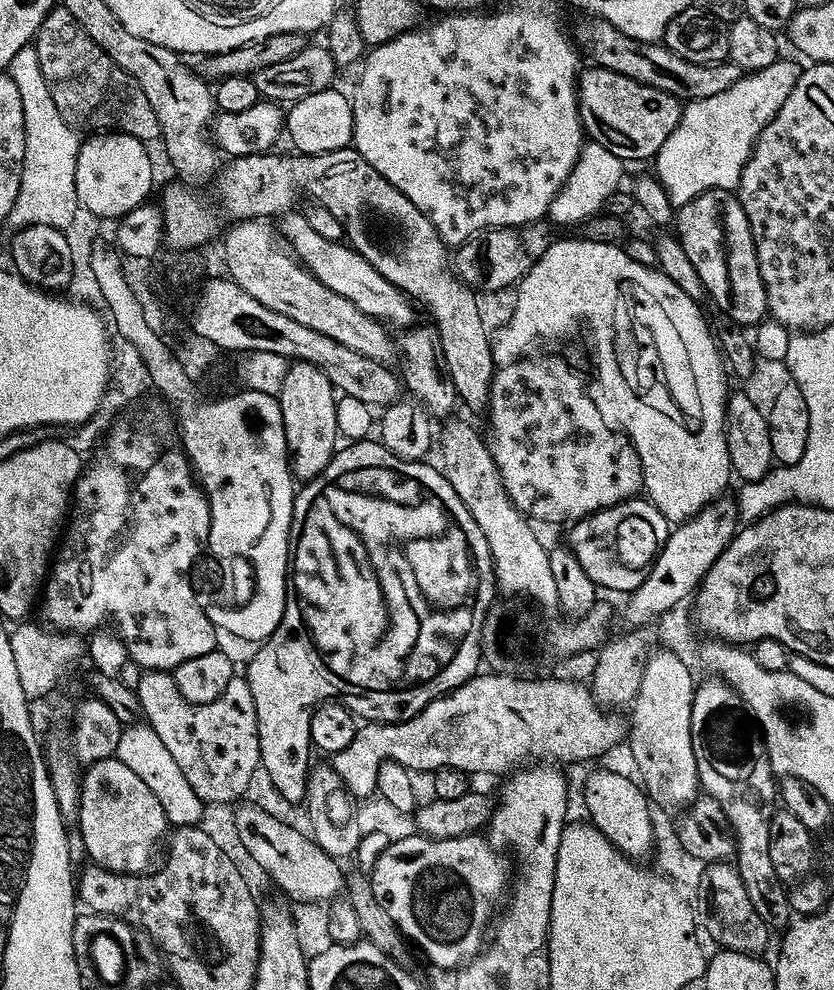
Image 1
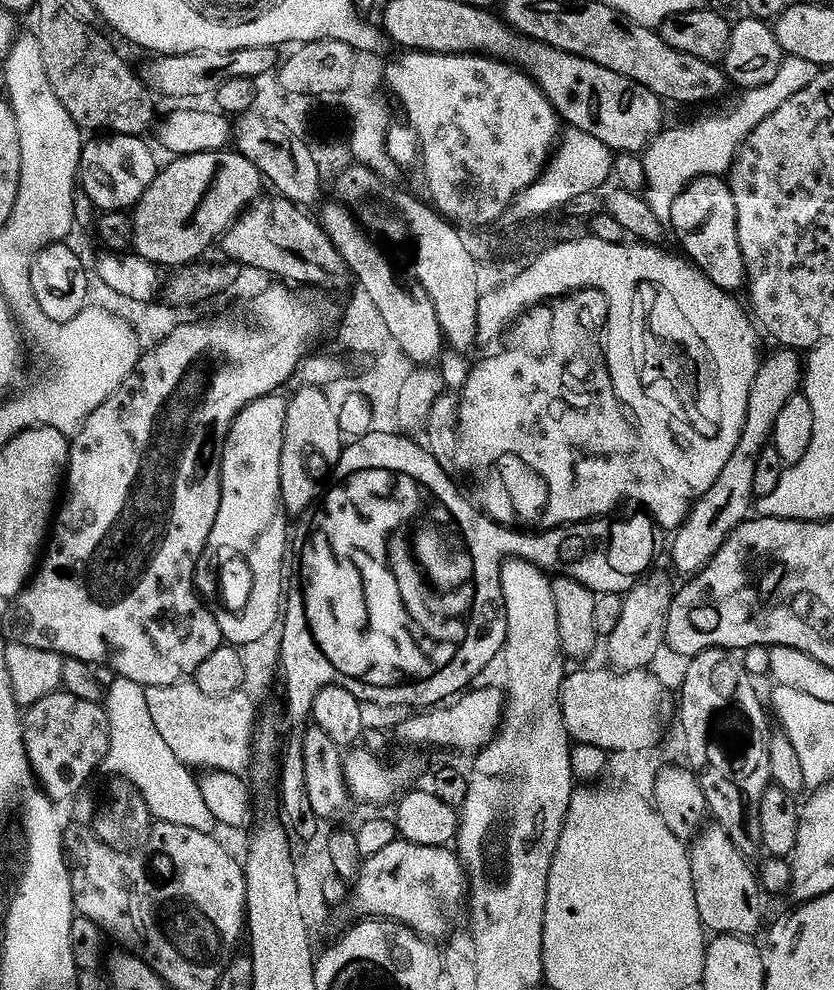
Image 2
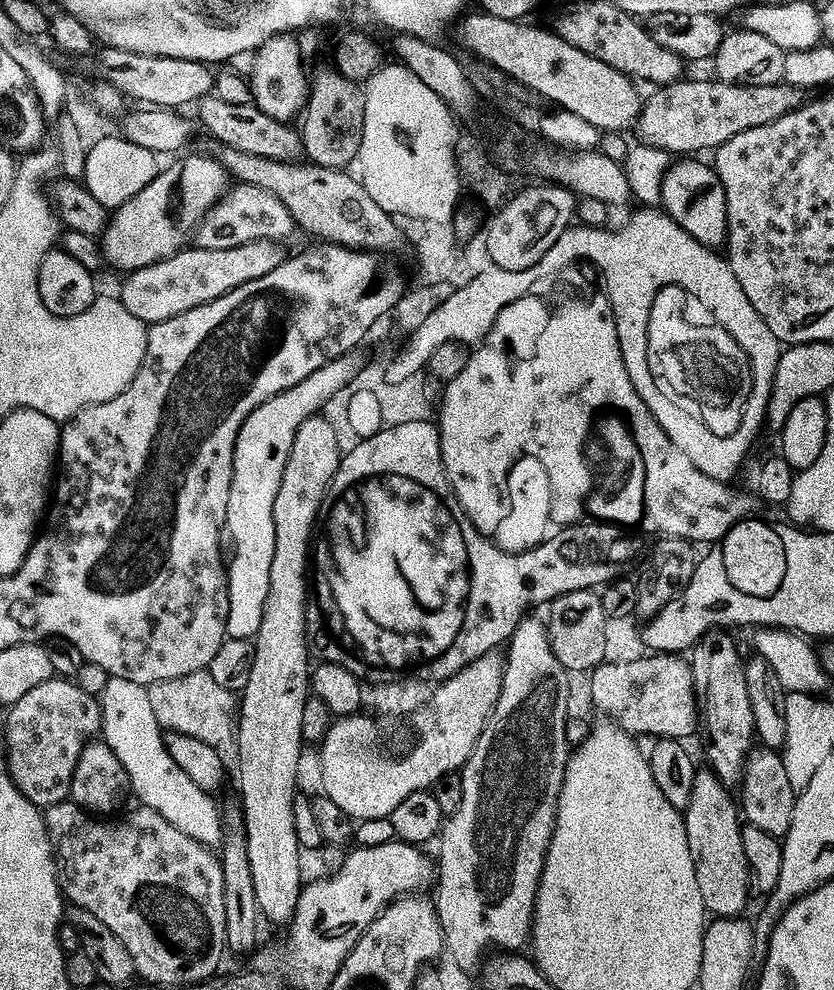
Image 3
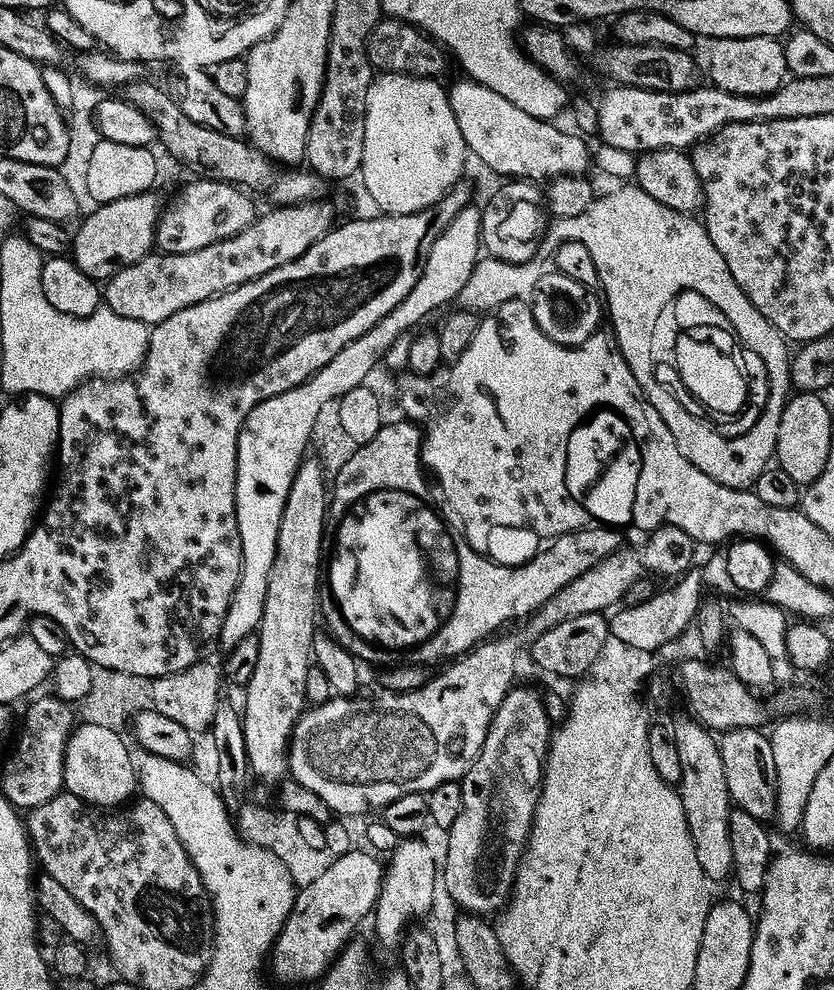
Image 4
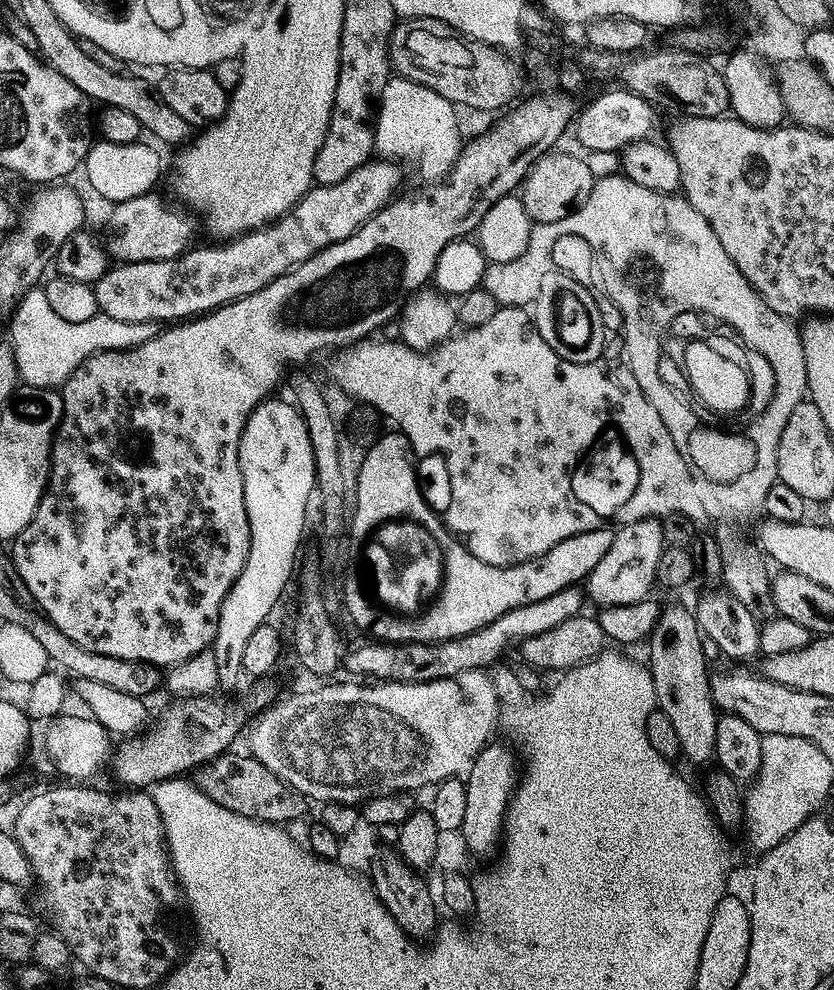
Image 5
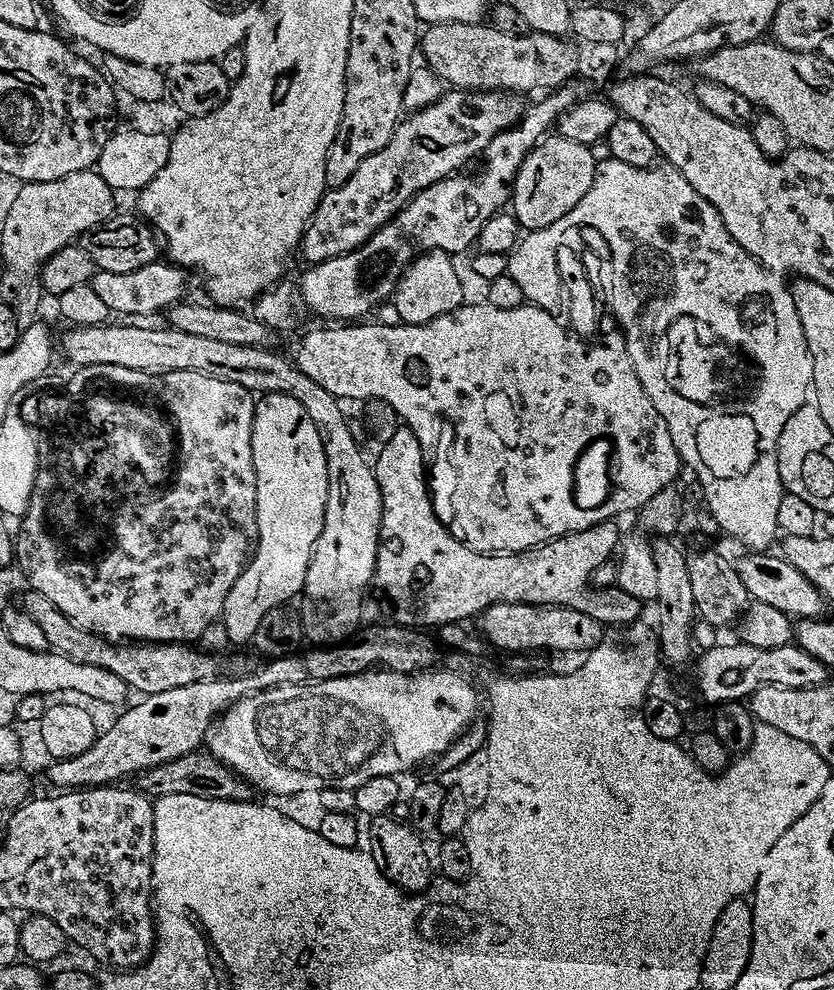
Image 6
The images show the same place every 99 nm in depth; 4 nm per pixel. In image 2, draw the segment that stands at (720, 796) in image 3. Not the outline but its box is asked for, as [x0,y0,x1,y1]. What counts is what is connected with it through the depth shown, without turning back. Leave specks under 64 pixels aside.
[688,826,762,936]

